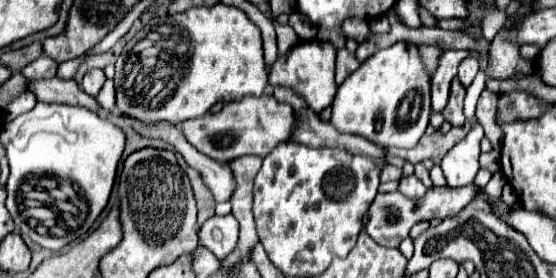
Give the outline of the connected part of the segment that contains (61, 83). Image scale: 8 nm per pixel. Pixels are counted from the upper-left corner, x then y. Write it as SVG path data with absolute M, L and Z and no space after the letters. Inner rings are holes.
M48 79L48 81L34 81L28 85L30 91L36 93L38 101L46 101L46 103L66 103L66 105L82 105L90 111L96 111L100 115L106 115L104 109L100 107L100 103L96 101L96 97L84 93L80 89L80 85L74 79Z

